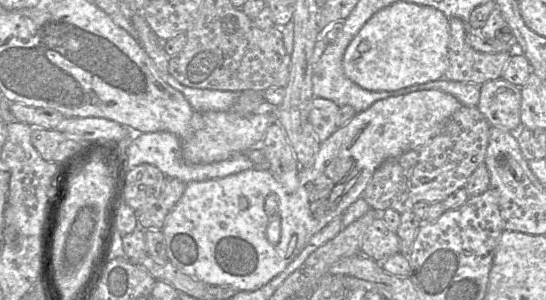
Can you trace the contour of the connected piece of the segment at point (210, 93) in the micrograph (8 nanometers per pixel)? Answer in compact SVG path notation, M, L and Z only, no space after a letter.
M170 74L162 79L173 89L182 93L190 106L199 113L229 111L238 98L239 92L212 89L198 89L184 86Z

